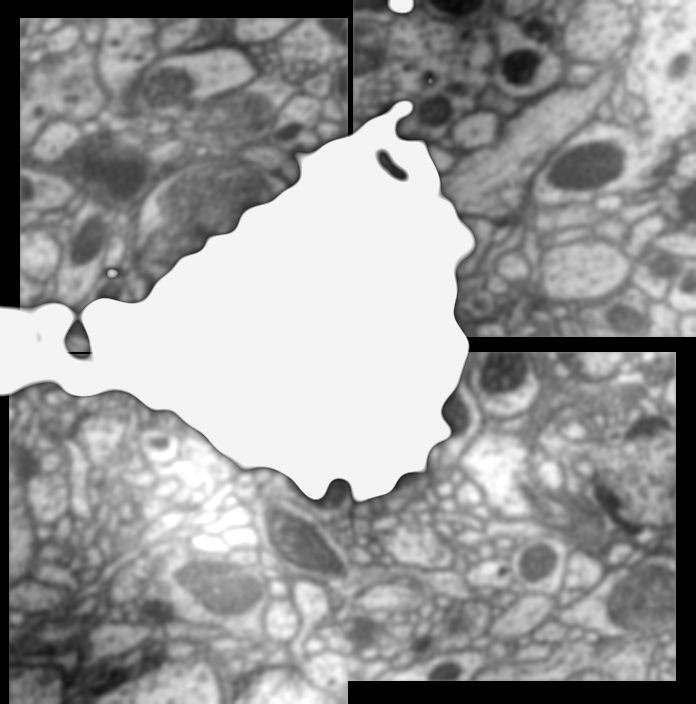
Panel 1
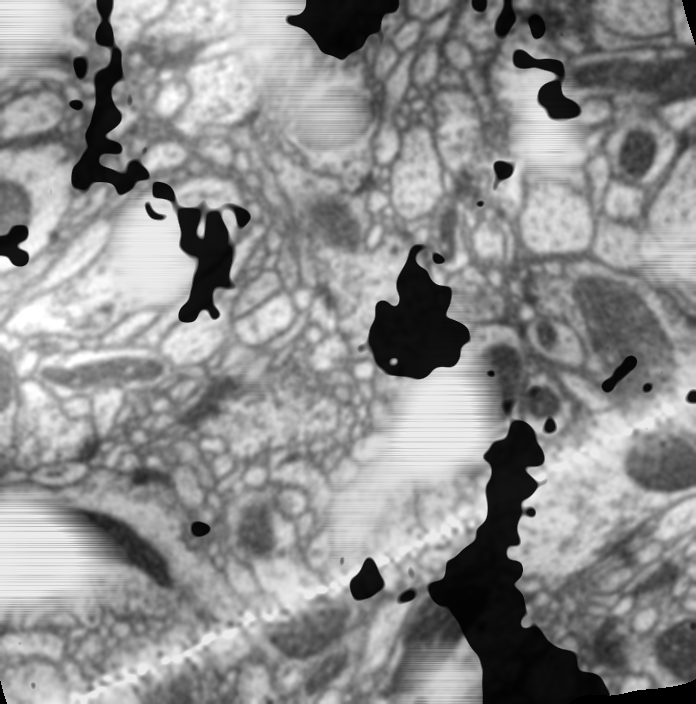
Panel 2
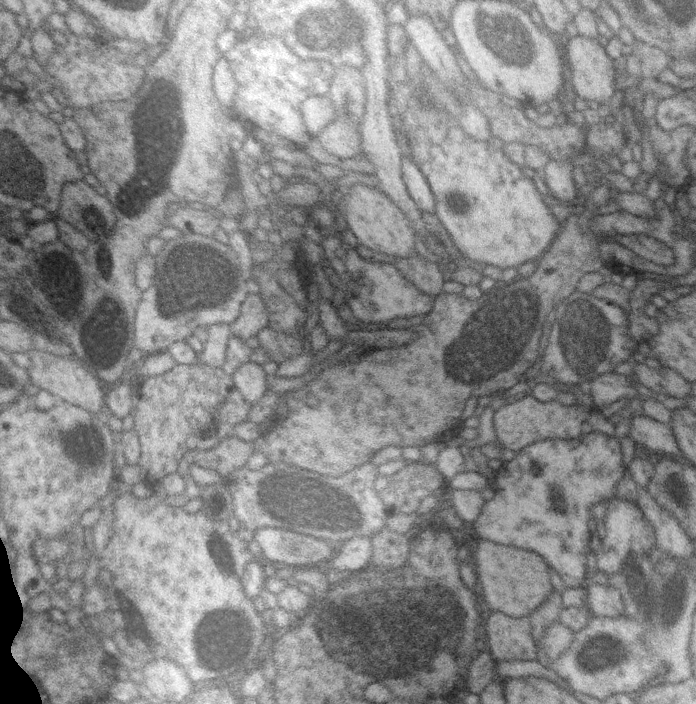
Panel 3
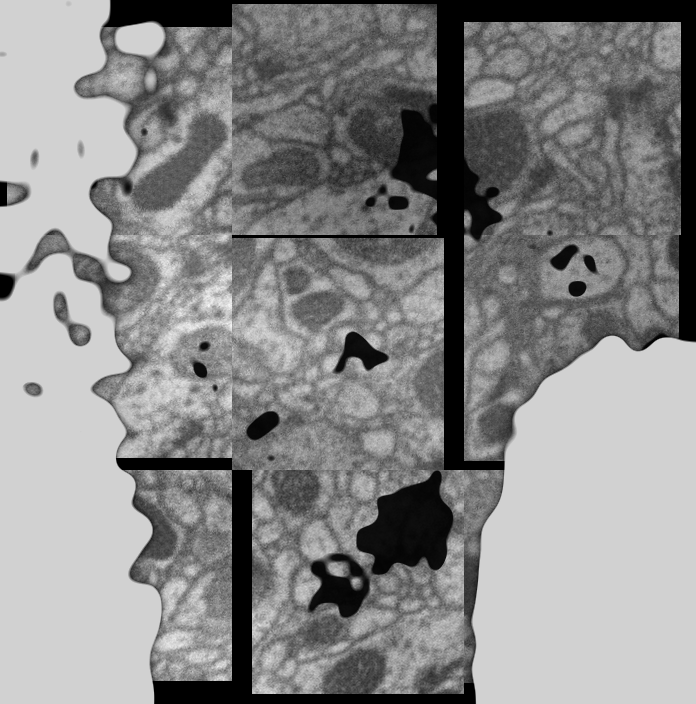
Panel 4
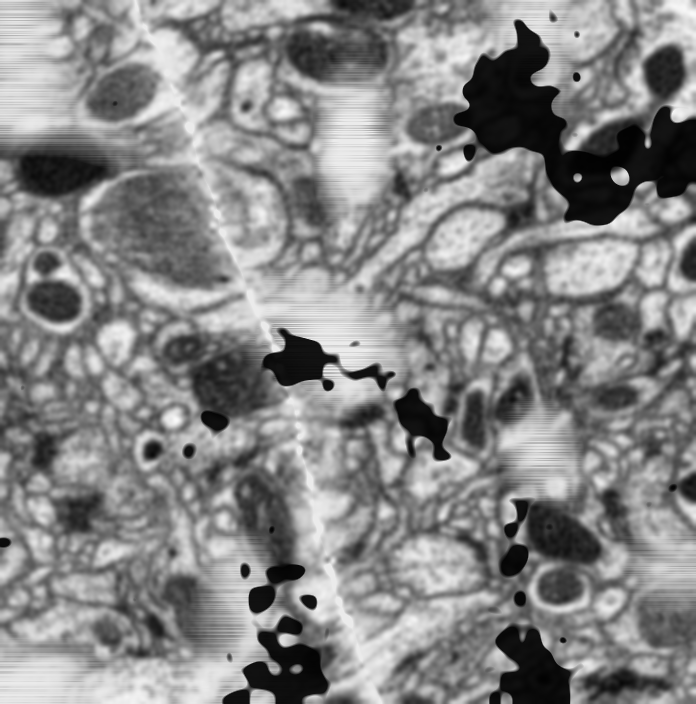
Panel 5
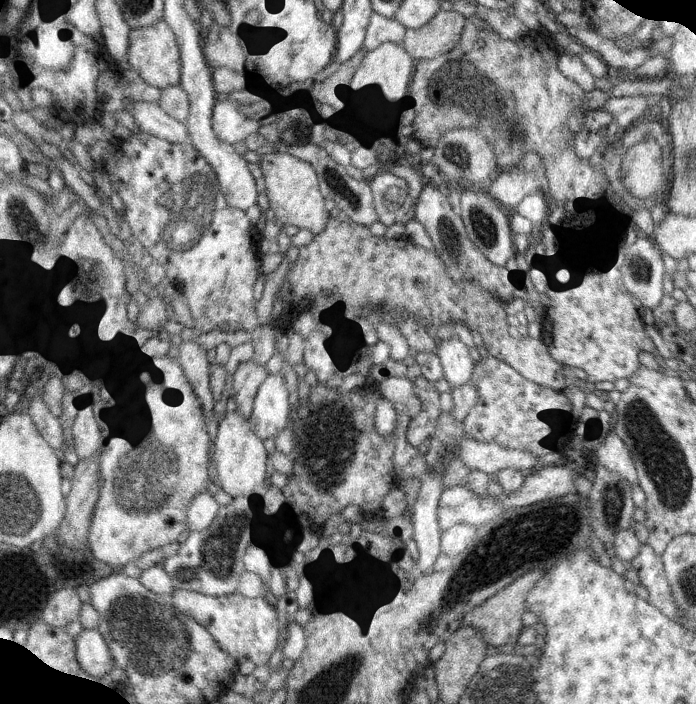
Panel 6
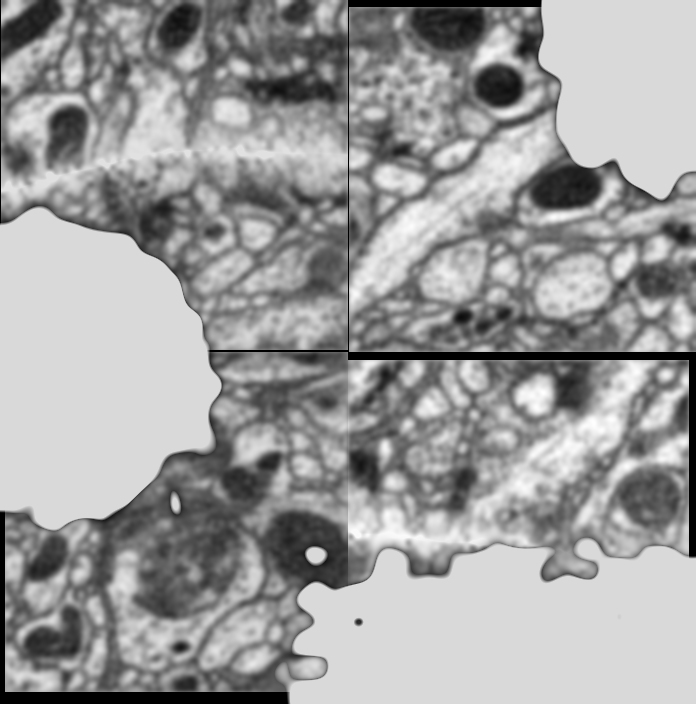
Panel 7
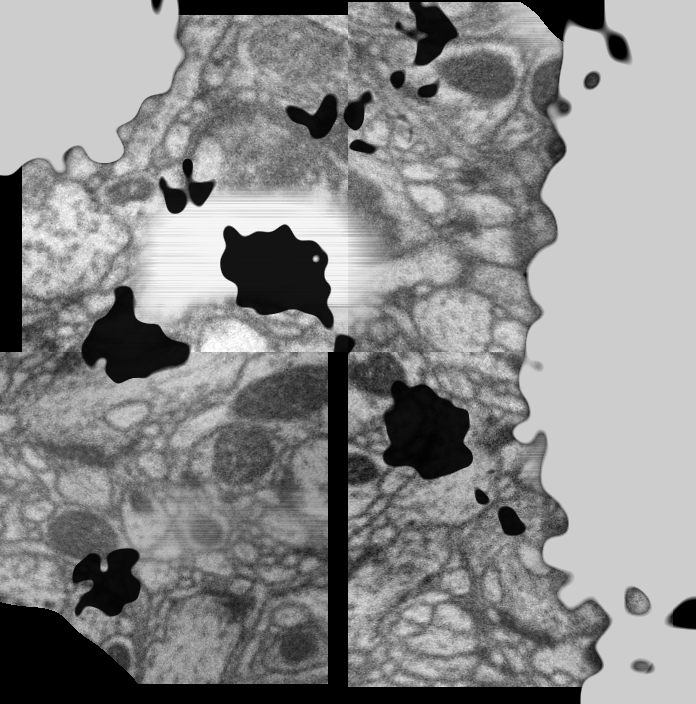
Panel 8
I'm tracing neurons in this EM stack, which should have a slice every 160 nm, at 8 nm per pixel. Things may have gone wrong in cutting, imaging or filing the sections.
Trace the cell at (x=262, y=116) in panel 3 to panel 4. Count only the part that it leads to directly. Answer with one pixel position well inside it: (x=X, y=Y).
(x=258, y=324)

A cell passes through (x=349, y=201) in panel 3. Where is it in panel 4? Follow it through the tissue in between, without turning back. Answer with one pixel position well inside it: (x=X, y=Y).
(x=435, y=297)

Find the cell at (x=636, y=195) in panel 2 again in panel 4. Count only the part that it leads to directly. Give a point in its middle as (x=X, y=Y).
(x=672, y=299)

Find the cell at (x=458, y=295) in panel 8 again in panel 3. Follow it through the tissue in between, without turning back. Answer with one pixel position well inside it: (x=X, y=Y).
(x=520, y=422)

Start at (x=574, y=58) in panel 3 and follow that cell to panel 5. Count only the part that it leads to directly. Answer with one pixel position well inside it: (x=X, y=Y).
(x=181, y=3)

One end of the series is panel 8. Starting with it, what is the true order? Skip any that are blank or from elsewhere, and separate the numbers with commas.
8, 7, 1, 5, 4, 6, 2, 3

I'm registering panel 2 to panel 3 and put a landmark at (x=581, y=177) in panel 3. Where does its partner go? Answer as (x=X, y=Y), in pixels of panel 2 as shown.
(x=146, y=135)

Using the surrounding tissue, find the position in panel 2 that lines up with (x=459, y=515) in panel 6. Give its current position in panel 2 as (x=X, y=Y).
(x=264, y=554)

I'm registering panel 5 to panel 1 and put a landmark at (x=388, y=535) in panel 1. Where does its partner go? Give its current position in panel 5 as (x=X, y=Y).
(x=402, y=556)

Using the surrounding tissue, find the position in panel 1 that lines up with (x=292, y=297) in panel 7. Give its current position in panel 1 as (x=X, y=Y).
(x=606, y=631)

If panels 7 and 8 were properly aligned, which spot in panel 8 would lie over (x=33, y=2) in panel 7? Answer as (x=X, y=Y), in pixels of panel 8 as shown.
(x=364, y=354)

